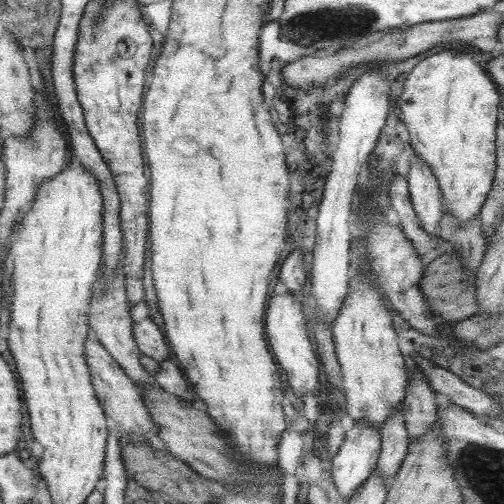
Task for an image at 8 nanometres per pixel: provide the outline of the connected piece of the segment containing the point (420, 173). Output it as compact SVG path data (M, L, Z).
M413 154L406 175L409 200L423 232L437 236L443 212L441 193L431 169Z

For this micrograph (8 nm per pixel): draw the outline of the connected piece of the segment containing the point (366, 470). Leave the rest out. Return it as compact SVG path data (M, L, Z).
M354 420L331 458L330 476L339 497L355 494L358 486L373 473L379 449L377 428Z

